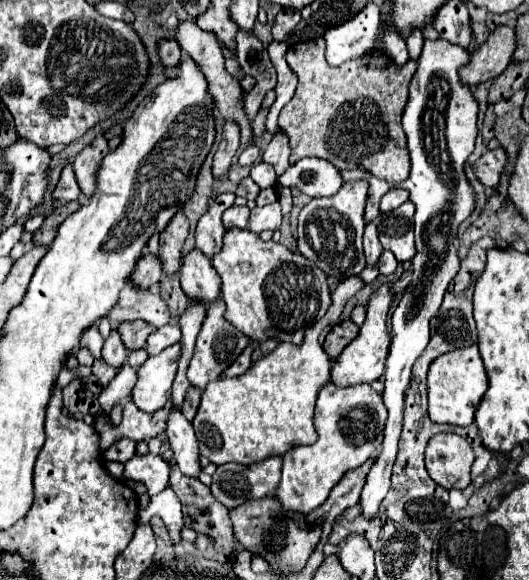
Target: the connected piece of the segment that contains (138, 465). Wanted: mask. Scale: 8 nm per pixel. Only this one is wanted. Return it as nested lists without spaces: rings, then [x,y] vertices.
[[[144,454],[144,456],[134,456],[124,464],[122,481],[134,480],[144,482],[148,488],[148,494],[154,496],[162,492],[162,488],[168,488],[168,474],[170,474],[170,464],[156,454]]]

